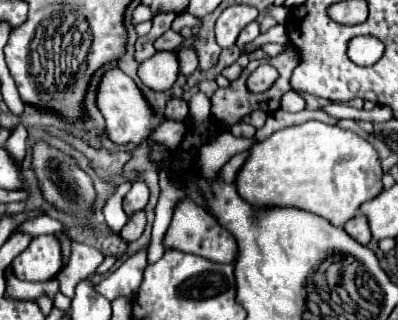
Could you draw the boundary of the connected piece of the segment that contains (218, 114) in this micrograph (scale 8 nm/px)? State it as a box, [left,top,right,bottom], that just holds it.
[212,61,290,125]

